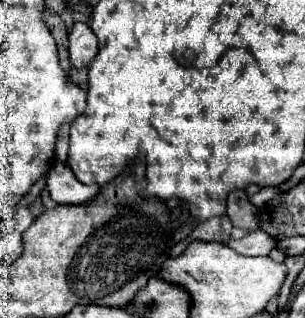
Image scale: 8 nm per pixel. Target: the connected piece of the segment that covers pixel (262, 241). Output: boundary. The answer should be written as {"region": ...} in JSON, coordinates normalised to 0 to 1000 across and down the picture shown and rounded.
{"region":[[[820,726],[807,745],[793,752],[748,752],[741,758],[748,777],[761,777],[774,796],[793,796],[793,802],[879,802],[898,777],[905,777],[905,758],[885,752],[885,739],[859,733],[859,726]]]}

